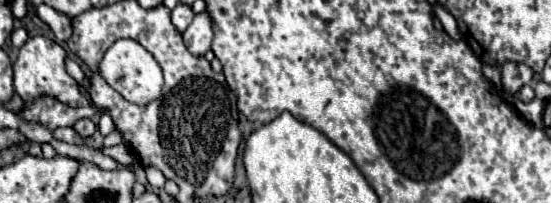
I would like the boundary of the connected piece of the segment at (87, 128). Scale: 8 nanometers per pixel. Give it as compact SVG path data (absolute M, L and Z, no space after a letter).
M81 118L81 120L77 120L73 128L75 128L83 138L85 138L85 136L91 136L91 134L97 130L97 126L95 126L89 118Z

